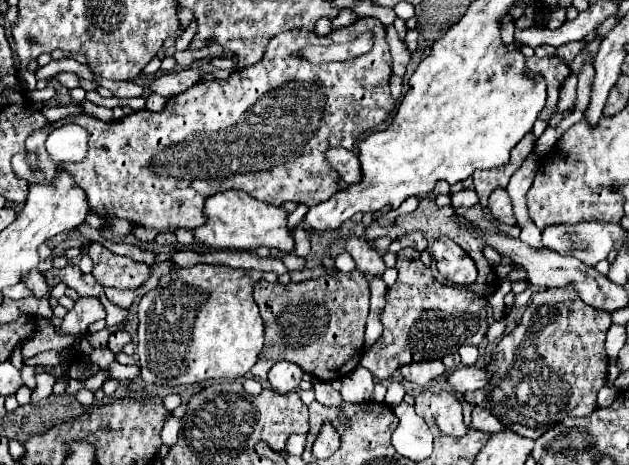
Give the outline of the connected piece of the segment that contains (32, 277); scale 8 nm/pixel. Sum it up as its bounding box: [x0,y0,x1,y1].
[21,269,49,299]

